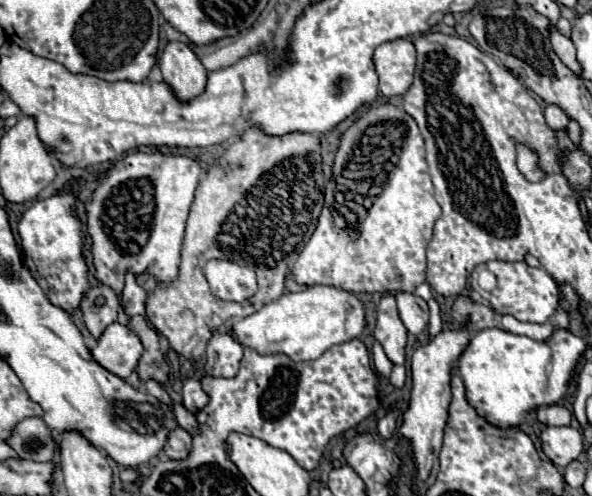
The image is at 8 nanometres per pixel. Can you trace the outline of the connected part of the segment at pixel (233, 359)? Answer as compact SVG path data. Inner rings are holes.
M229 329L225 331L213 331L209 343L207 343L207 363L205 373L213 377L231 377L239 369L239 361L243 355L241 343L233 339L233 333Z

